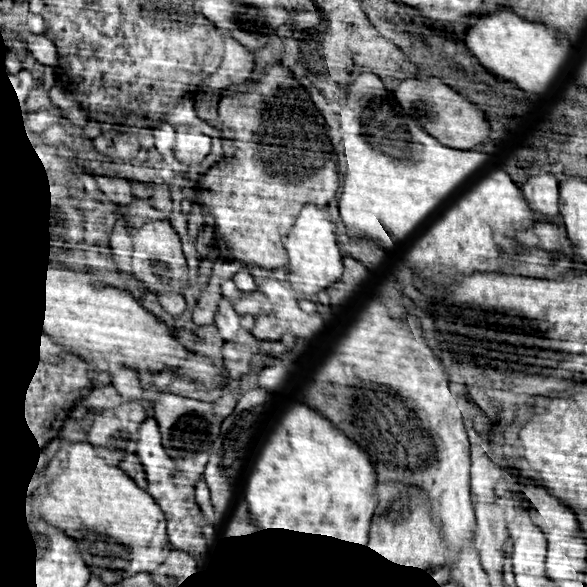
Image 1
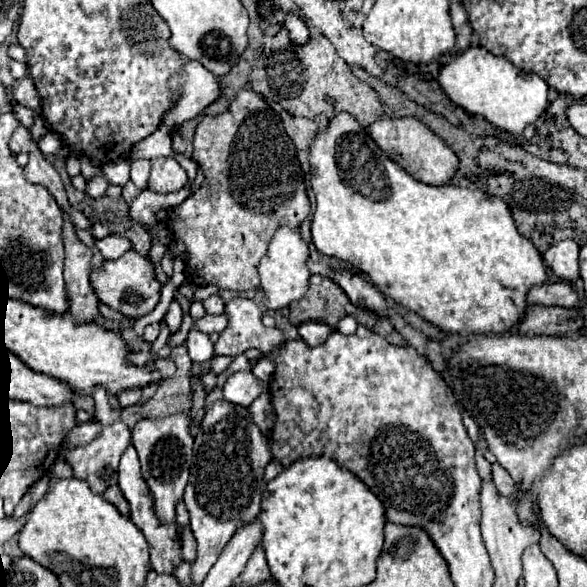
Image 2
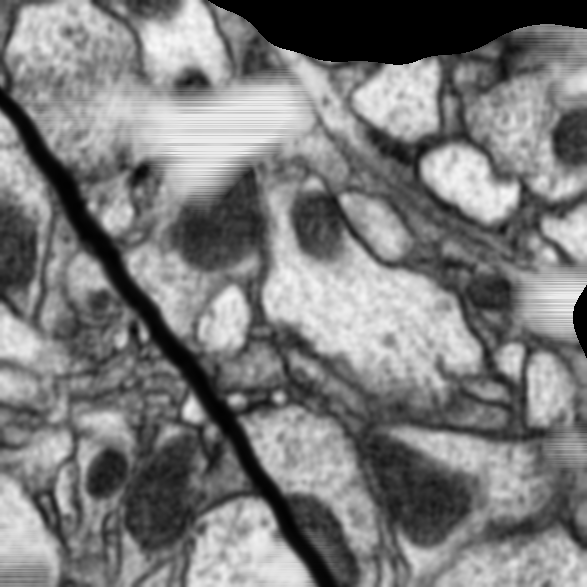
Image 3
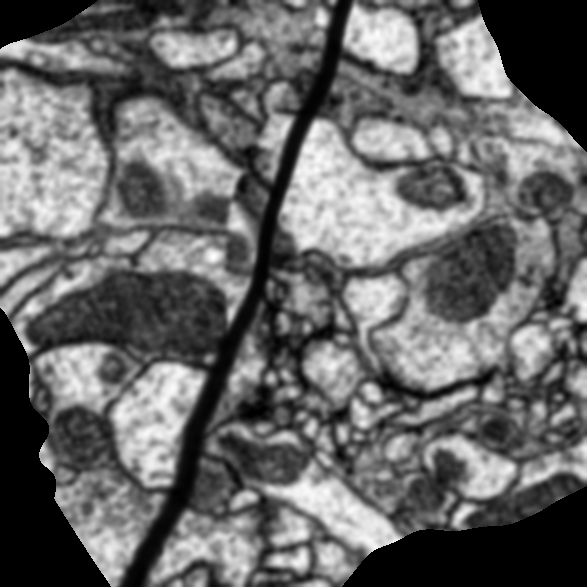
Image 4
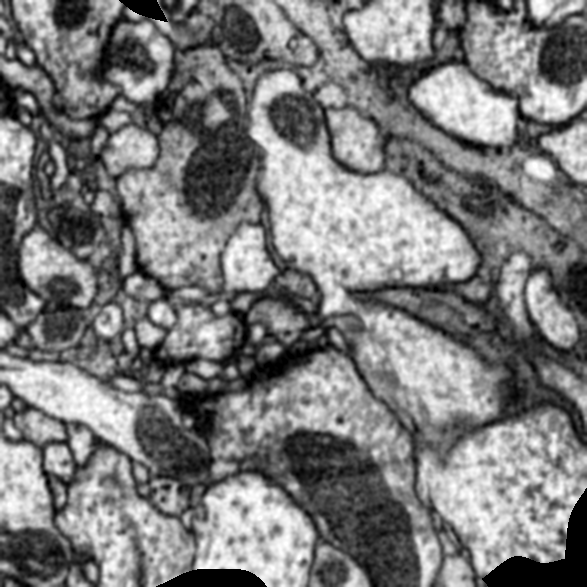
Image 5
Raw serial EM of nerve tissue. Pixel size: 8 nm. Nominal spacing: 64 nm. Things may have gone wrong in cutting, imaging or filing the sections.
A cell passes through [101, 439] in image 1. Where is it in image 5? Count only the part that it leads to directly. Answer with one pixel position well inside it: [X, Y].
[38, 427]

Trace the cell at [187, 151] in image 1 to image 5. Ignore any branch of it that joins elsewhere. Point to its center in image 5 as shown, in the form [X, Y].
[131, 147]

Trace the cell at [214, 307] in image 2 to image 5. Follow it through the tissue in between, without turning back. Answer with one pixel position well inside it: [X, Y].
[162, 313]

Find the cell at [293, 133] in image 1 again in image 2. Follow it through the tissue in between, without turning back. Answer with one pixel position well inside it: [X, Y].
[254, 183]

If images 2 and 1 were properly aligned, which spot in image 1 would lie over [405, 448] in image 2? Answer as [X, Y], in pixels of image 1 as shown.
[384, 401]

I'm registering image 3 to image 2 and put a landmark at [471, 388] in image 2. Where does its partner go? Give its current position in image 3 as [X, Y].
[392, 475]

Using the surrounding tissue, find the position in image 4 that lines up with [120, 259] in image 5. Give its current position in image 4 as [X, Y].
[448, 410]

